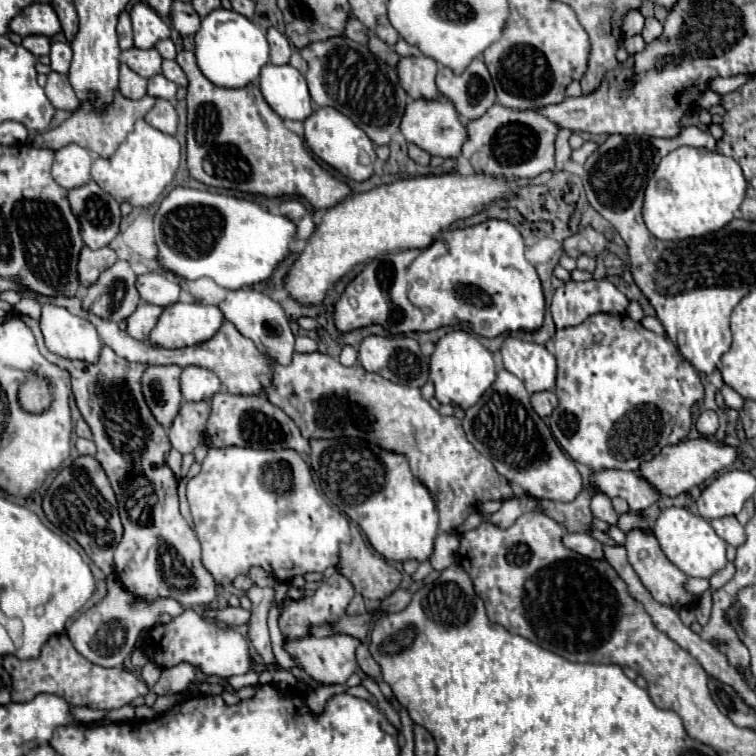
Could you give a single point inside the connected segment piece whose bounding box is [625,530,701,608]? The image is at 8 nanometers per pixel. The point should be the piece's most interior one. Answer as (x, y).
(666, 582)

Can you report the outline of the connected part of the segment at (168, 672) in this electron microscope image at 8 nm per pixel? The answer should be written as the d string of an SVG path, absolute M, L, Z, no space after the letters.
M181 662L177 666L171 666L171 668L163 668L161 670L161 678L159 682L153 686L153 690L163 696L163 694L175 694L175 692L183 692L189 682L195 678L197 670L193 664L189 662Z

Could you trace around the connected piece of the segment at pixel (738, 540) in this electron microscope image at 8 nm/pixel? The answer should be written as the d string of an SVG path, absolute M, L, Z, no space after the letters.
M725 516L725 518L717 518L711 520L711 526L715 528L715 532L731 546L741 546L745 542L745 528L739 524L739 520L735 516Z

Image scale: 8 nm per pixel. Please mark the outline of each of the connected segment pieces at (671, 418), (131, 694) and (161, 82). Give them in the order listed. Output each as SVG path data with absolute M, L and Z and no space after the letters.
M595 314L587 322L557 330L553 338L557 358L555 394L559 406L551 414L551 432L559 446L591 470L619 468L637 470L641 462L655 458L663 446L679 444L691 428L691 406L703 398L703 386L697 370L679 358L673 342L645 330L625 314Z
M65 634L51 636L43 644L41 654L33 660L19 660L17 656L5 656L3 668L9 672L13 682L11 702L29 702L37 694L55 694L73 706L87 706L95 710L115 710L149 692L145 682L139 680L133 672L125 670L123 666L105 668L83 658L73 648L73 644Z
M157 74L155 78L149 80L147 94L153 98L165 98L165 100L173 102L175 94L177 94L177 86L173 82L169 82L167 78L163 78L163 74Z

